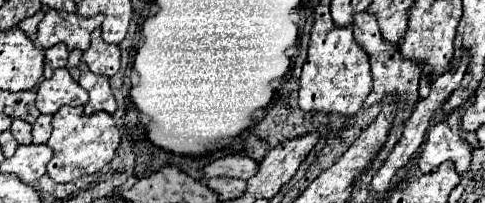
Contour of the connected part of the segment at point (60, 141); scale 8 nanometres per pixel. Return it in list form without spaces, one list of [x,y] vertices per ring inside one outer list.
[[[61,106],[53,116],[53,134],[47,144],[53,148],[53,158],[47,164],[49,178],[55,182],[75,182],[111,162],[121,144],[121,134],[111,114],[95,112],[85,116],[83,106]]]

